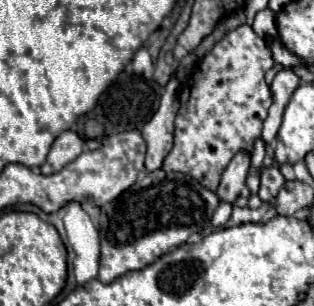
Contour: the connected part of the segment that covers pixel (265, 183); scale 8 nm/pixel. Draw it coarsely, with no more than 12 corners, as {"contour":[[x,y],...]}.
{"contour":[[278,167],[260,173],[260,199],[272,203],[286,179]]}

